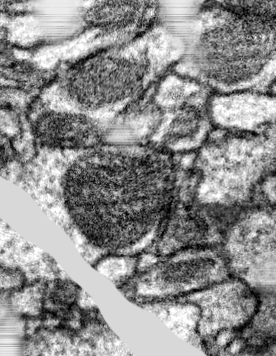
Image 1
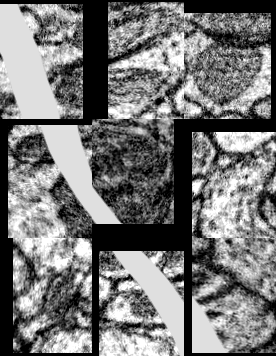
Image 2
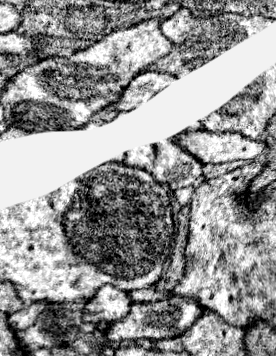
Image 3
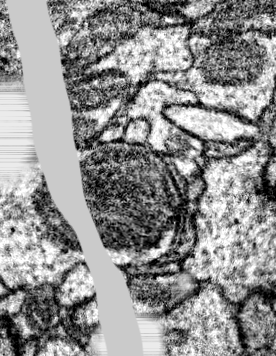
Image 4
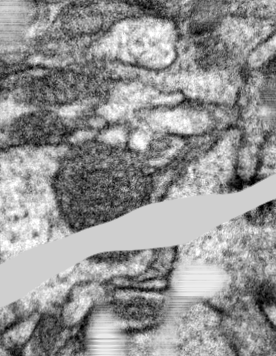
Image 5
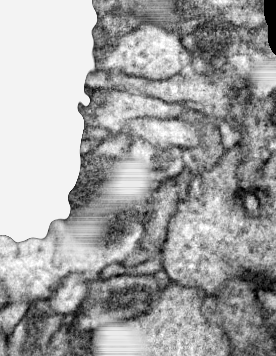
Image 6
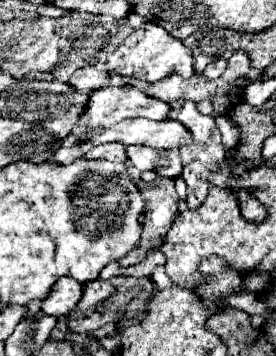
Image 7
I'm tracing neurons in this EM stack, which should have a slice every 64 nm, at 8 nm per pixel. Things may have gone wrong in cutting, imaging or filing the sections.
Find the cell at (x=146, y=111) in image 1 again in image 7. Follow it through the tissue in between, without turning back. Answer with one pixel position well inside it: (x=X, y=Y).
(x=112, y=152)

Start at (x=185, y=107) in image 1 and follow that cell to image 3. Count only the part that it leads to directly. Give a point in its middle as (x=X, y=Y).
(x=142, y=93)

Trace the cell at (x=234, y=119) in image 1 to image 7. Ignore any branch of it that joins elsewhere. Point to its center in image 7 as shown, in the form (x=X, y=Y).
(x=159, y=135)

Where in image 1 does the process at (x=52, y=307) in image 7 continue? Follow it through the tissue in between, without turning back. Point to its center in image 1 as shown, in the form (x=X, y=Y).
(x=112, y=271)

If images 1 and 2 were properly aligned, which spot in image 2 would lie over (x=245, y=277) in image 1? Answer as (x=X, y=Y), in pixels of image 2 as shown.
(x=262, y=290)

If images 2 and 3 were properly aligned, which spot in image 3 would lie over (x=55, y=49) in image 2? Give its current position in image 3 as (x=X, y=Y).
(x=46, y=35)

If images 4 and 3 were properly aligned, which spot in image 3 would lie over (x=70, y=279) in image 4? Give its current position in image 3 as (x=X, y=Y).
(x=93, y=299)

